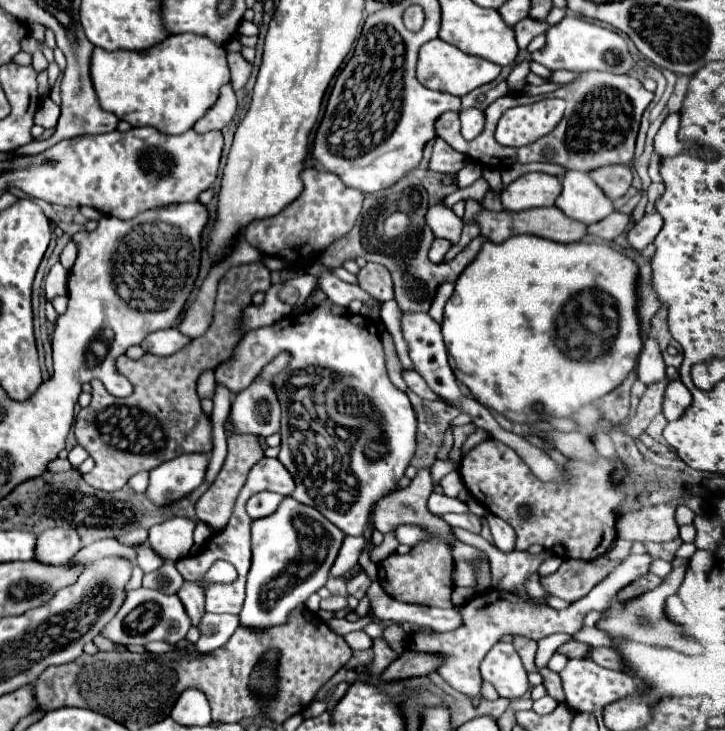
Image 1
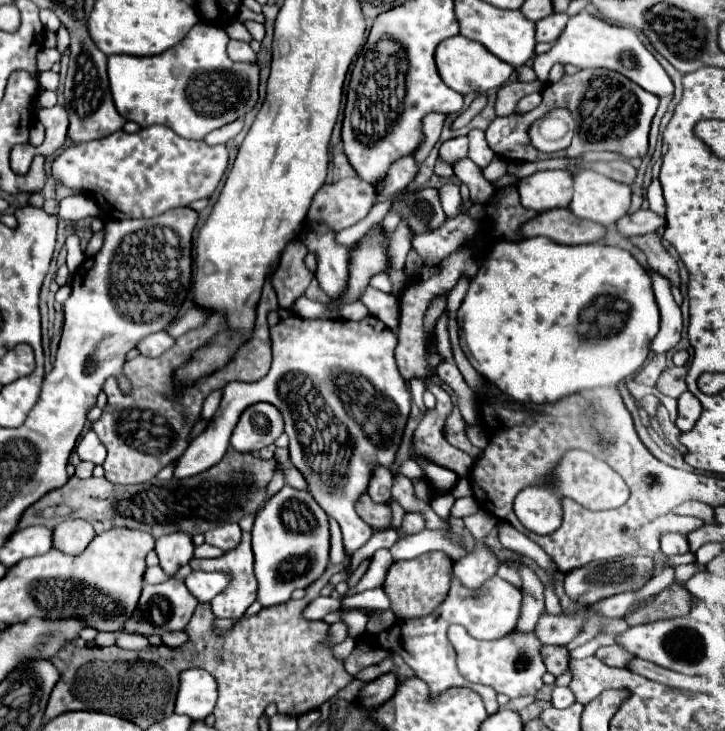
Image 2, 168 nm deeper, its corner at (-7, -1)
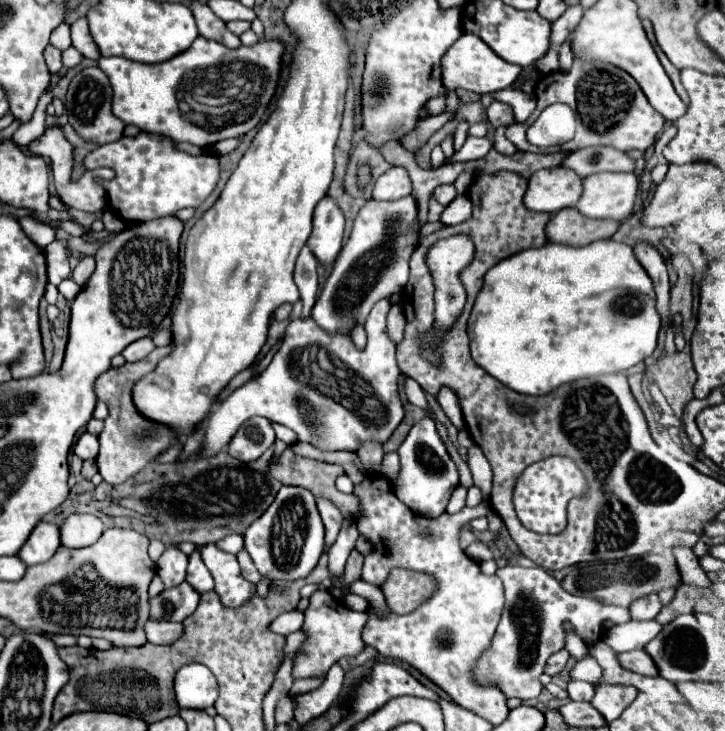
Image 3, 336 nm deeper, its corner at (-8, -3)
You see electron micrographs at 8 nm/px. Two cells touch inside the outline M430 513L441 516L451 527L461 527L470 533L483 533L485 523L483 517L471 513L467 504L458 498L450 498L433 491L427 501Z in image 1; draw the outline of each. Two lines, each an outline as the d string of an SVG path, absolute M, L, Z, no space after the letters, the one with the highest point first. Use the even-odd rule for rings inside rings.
M433 491L427 501L427 509L430 513L441 516L445 513L466 513L469 508L465 502L458 498L450 498Z
M470 510L466 513L445 513L441 517L451 527L461 527L462 529L467 529L470 533L483 533L482 525L485 529L483 517L471 513Z

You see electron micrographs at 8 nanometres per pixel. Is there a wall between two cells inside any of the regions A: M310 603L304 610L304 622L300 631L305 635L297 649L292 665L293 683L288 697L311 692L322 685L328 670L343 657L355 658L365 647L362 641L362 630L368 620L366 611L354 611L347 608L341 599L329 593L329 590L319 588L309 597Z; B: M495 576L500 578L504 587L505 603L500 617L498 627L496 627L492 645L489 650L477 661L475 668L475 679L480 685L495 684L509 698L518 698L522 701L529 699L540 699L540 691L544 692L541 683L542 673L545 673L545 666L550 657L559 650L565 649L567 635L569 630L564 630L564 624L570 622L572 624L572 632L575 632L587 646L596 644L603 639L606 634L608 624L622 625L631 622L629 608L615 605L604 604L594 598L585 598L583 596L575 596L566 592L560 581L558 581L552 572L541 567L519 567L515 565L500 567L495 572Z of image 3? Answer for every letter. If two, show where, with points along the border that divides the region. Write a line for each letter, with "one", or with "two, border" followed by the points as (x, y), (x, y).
A: two, border (324, 677), (301, 677), (293, 681)
B: one

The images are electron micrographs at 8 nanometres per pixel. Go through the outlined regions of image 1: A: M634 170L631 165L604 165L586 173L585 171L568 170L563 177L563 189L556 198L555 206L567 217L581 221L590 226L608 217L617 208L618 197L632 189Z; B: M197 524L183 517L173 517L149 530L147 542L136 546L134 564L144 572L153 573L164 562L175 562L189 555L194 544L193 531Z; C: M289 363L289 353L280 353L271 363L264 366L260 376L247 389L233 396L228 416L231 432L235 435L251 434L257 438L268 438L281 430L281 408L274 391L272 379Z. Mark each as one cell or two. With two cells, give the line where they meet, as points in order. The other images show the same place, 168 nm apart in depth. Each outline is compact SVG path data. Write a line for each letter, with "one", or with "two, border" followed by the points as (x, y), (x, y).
A: two, border (588, 173), (606, 195), (616, 201)
B: two, border (147, 542), (146, 544), (165, 561)
C: one

